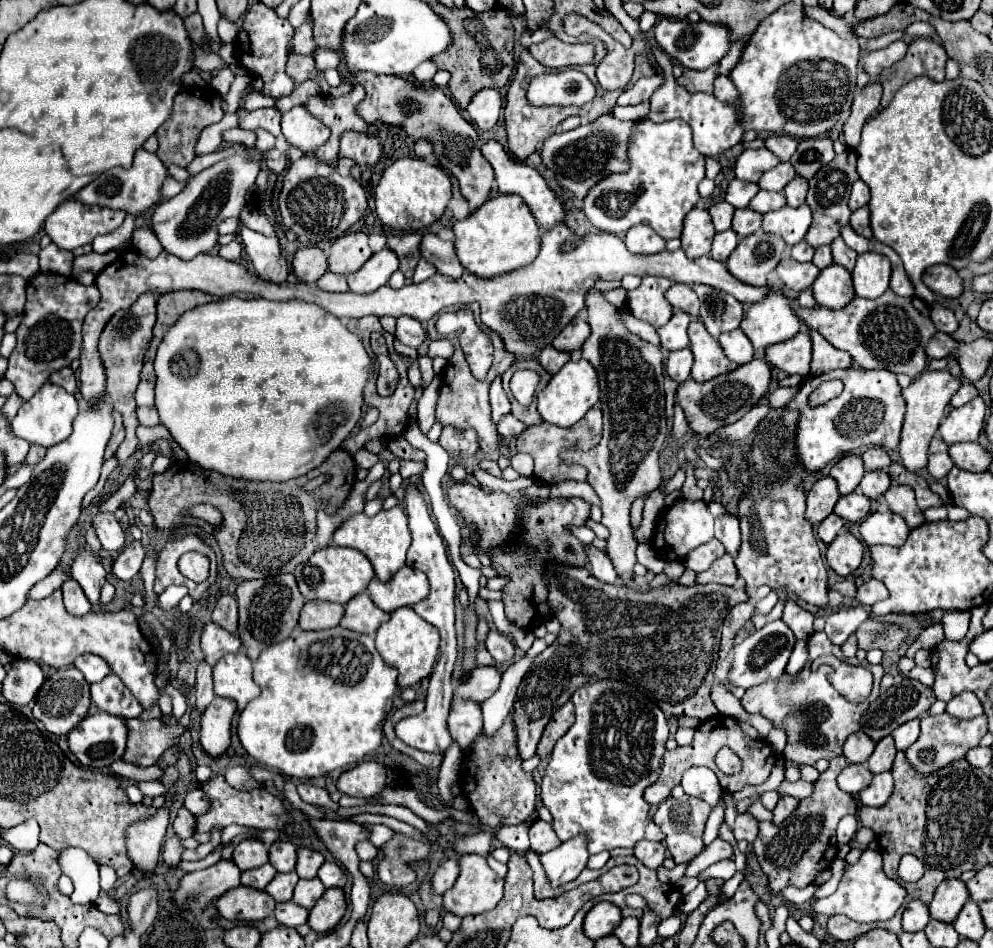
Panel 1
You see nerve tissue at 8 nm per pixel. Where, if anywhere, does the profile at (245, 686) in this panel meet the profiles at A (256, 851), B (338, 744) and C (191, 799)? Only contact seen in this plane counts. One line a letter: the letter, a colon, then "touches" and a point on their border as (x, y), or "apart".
A: apart
B: touches (255, 683)
C: apart

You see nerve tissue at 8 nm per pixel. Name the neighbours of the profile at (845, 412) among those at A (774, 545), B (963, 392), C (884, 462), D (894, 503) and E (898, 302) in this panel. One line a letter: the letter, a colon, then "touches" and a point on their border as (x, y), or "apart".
A: touches (792, 439)
B: apart
C: touches (876, 447)
D: apart
E: touches (875, 369)

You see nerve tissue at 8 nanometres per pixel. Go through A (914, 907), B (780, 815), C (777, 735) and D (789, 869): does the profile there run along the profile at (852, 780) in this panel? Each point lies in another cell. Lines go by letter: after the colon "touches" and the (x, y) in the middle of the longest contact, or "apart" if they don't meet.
A: apart
B: apart
C: apart
D: touches (840, 787)

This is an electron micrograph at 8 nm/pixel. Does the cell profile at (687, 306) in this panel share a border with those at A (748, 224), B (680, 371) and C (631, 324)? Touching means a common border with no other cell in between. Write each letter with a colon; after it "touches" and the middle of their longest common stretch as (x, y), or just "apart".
A: apart
B: apart
C: apart

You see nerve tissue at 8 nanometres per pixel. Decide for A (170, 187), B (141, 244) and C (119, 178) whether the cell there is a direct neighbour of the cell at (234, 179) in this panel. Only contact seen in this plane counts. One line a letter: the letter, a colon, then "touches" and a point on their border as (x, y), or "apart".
A: touches (178, 193)
B: touches (156, 238)
C: touches (155, 206)

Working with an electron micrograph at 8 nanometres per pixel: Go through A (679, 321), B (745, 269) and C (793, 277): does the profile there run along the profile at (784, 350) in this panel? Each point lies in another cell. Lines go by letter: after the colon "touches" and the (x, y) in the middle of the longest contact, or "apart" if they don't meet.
A: apart
B: apart
C: apart

